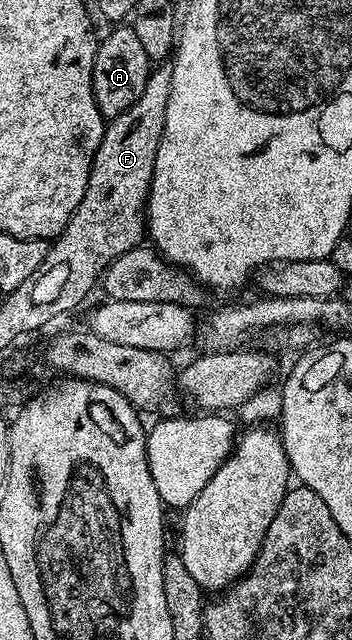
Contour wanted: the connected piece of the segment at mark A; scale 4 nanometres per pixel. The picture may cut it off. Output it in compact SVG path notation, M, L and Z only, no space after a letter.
M114 26L106 37L98 40L96 58L92 66L92 94L103 118L113 118L124 114L140 94L152 71L152 61L144 54L144 45L136 38L133 27Z

